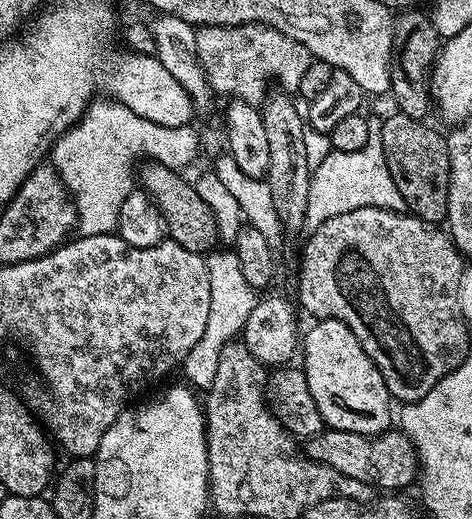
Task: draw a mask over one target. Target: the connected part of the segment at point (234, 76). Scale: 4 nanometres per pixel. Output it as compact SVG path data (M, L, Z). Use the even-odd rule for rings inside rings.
M257 22L241 26L202 26L196 32L196 55L217 95L228 94L254 107L263 103L264 81L272 77L284 92L299 91L306 68L314 61L312 54L298 40Z

